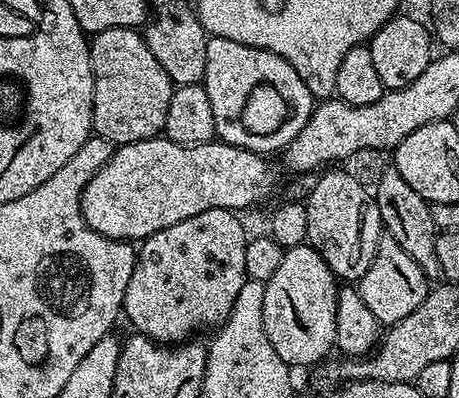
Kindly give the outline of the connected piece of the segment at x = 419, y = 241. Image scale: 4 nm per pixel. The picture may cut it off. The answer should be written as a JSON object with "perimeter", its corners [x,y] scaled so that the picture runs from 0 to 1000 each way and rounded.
{"perimeter":[[[843,420],[828,450],[813,467],[813,497],[821,525],[830,535],[837,583],[917,666],[917,676],[930,691],[932,704],[948,706],[965,688],[961,656],[952,656],[952,616],[948,593],[952,588],[952,540],[946,540],[941,513],[906,485],[874,445],[858,420]]]}

